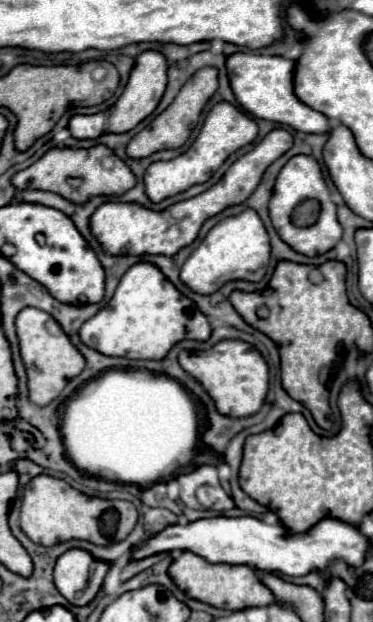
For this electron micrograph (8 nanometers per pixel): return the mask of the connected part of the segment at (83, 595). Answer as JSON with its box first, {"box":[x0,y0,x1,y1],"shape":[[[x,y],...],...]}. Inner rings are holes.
{"box":[54,550,110,606],"shape":[[[84,550],[64,552],[54,568],[54,586],[72,606],[86,606],[92,602],[102,586],[110,566],[94,560]]]}

